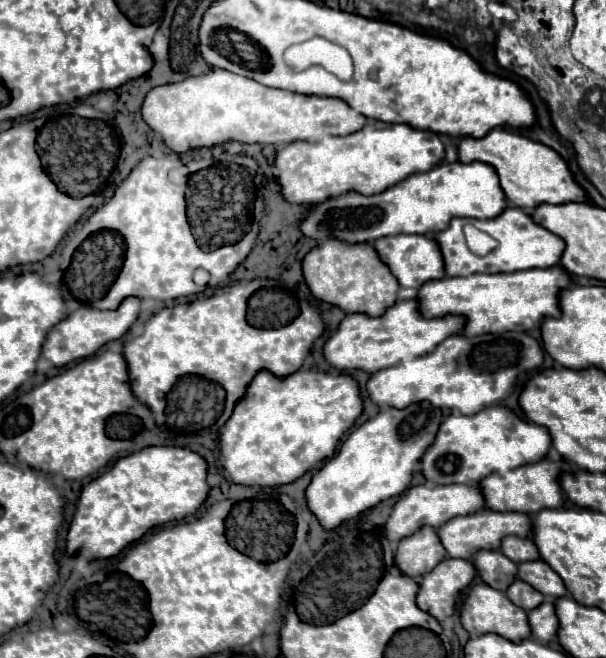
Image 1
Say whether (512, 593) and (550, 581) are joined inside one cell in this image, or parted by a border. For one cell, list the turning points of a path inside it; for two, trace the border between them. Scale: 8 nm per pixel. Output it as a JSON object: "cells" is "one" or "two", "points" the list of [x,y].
{"cells":"two","points":[[516,579],[527,582],[527,584],[530,584],[547,598]]}

